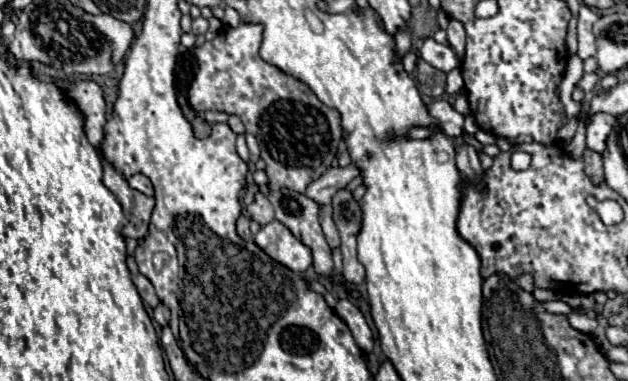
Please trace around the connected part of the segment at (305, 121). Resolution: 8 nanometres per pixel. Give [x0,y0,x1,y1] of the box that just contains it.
[189,22,343,192]

